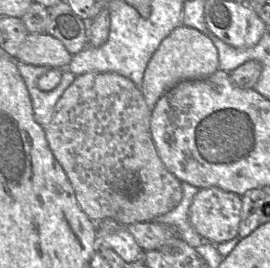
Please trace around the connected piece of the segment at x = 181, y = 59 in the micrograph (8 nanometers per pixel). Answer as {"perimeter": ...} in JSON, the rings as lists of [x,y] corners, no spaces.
{"perimeter":[[[184,25],[175,28],[159,45],[145,69],[141,91],[146,104],[153,109],[157,101],[182,81],[199,80],[219,70],[218,52],[202,32]]]}

